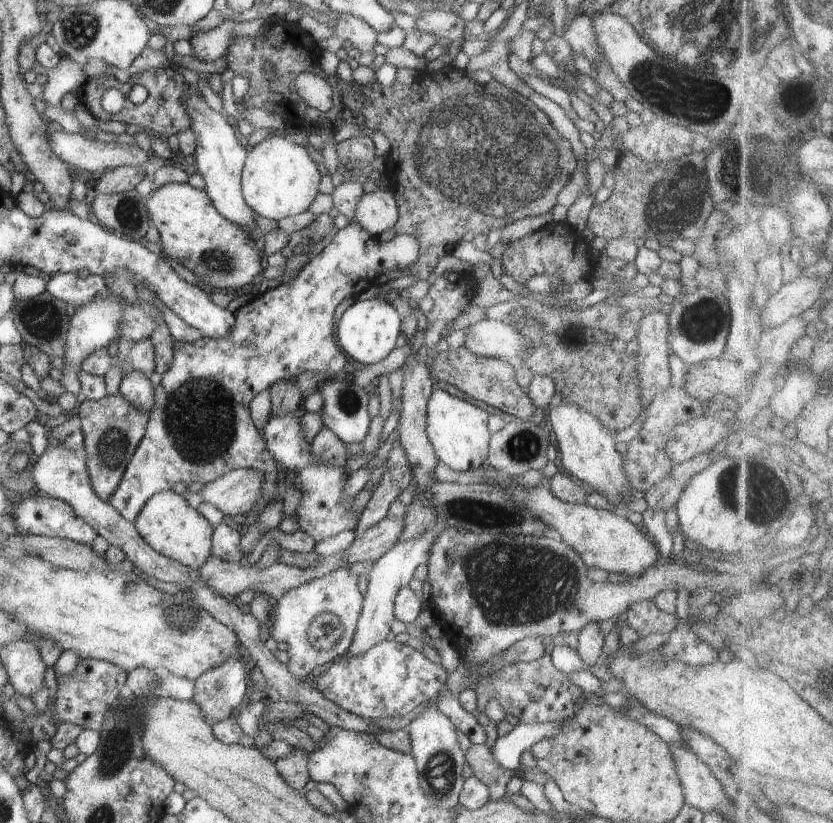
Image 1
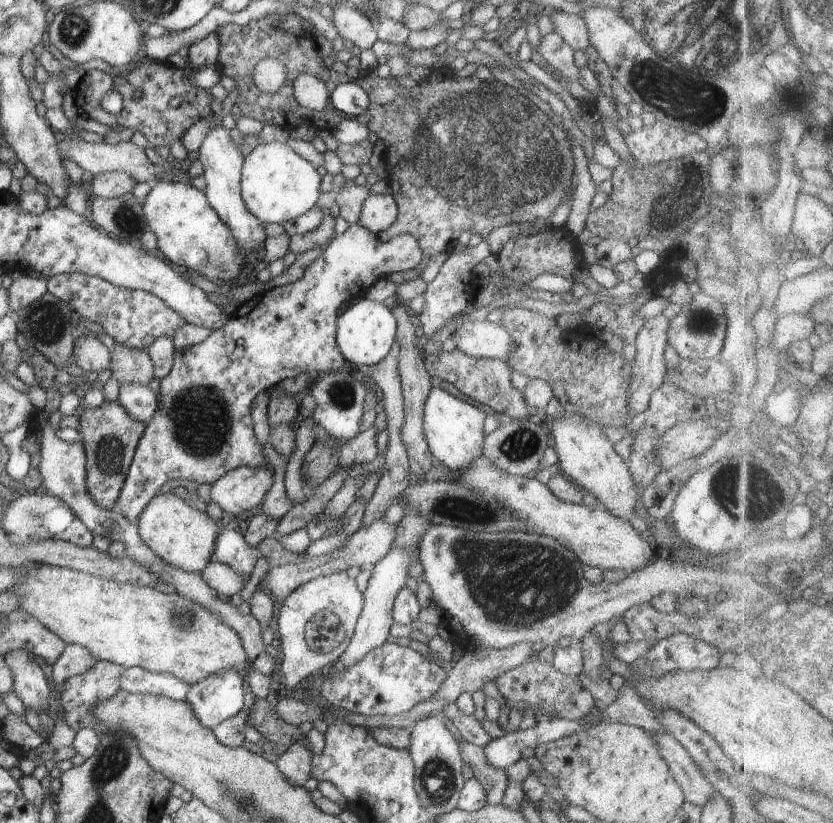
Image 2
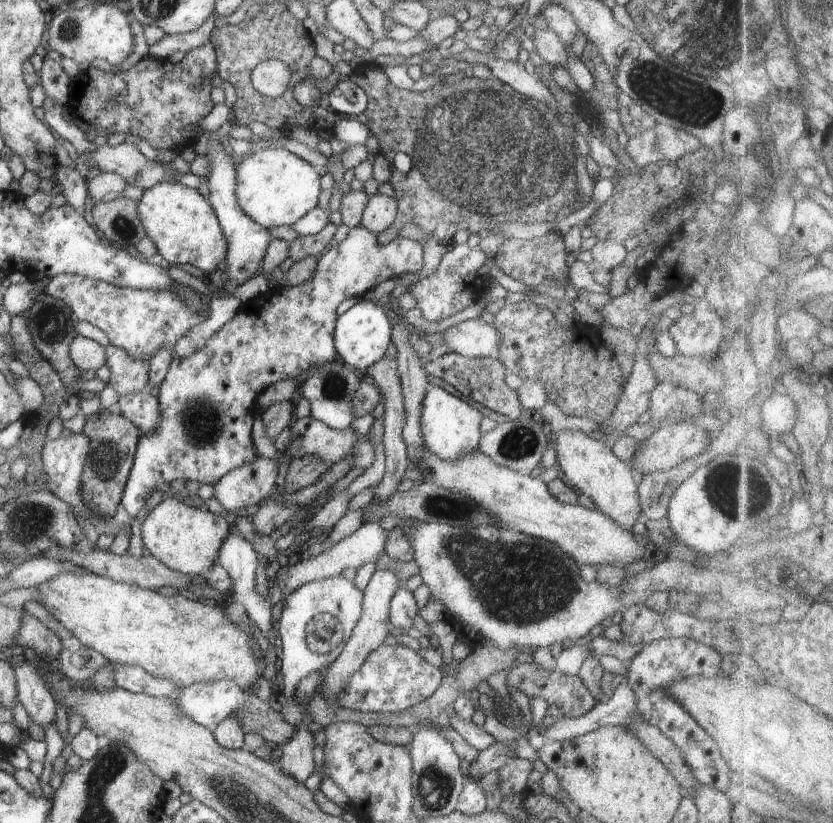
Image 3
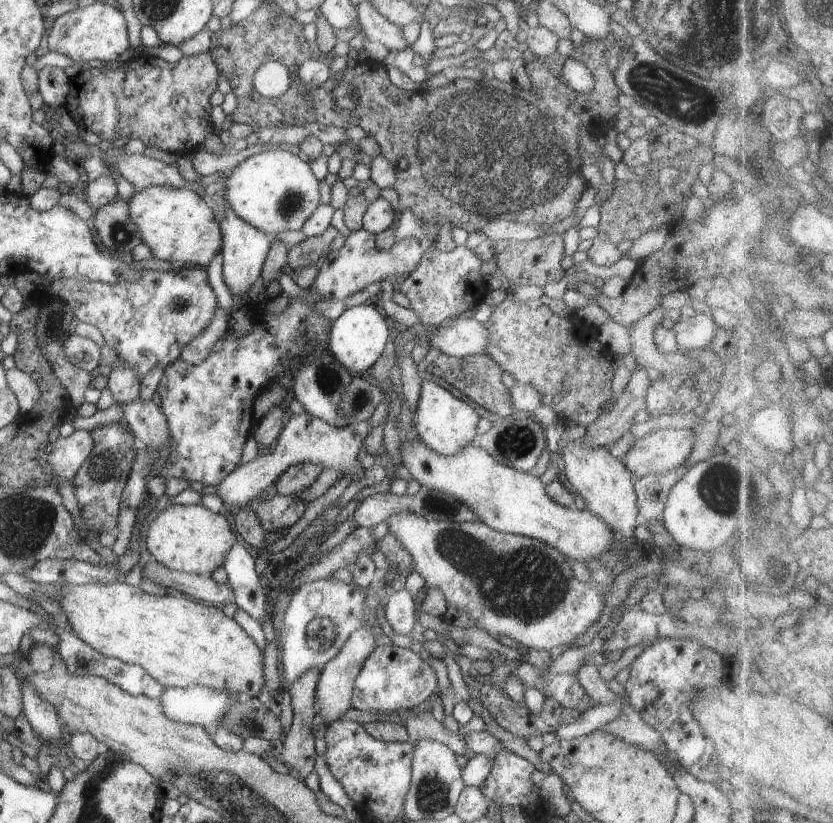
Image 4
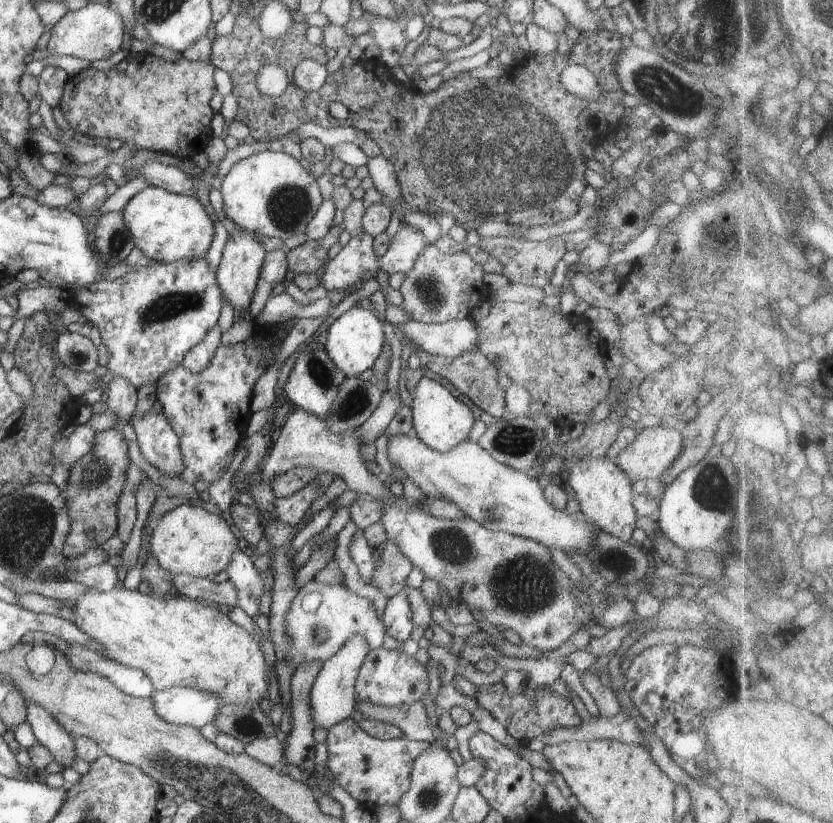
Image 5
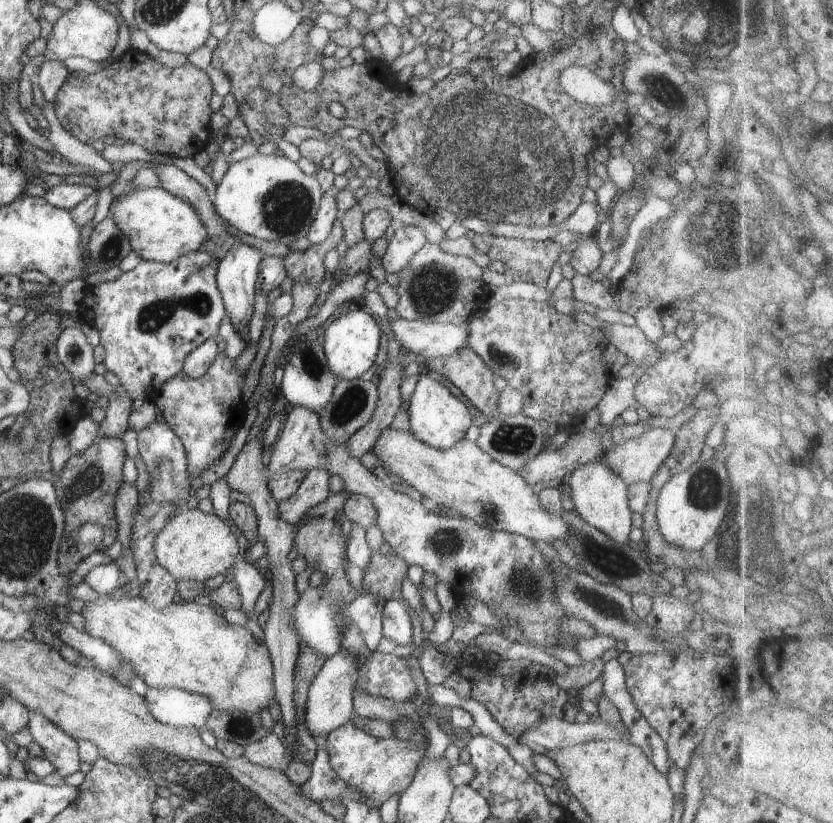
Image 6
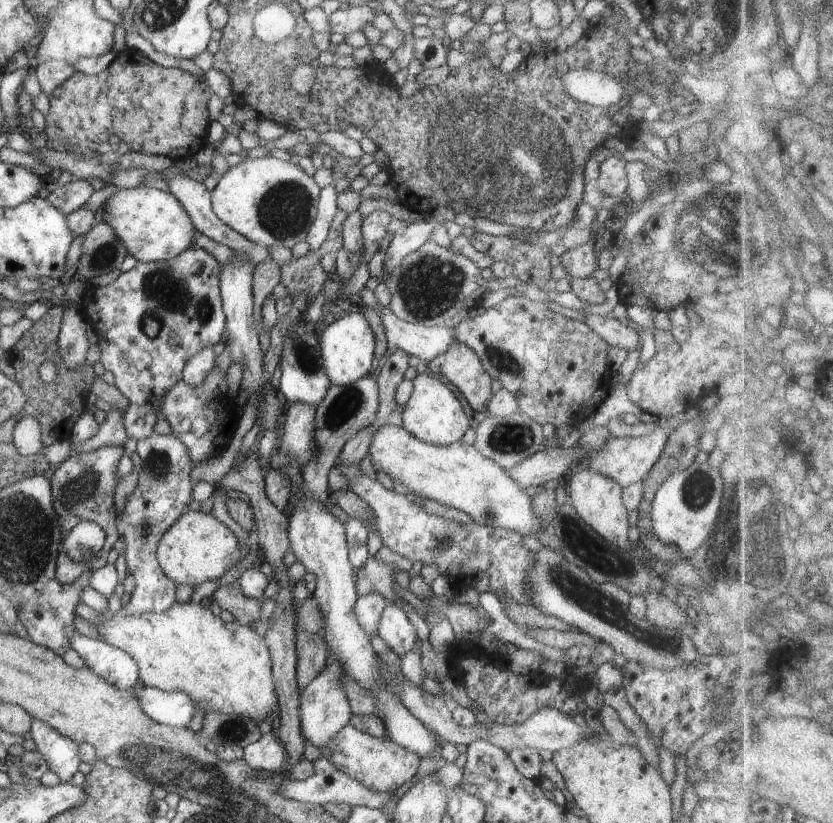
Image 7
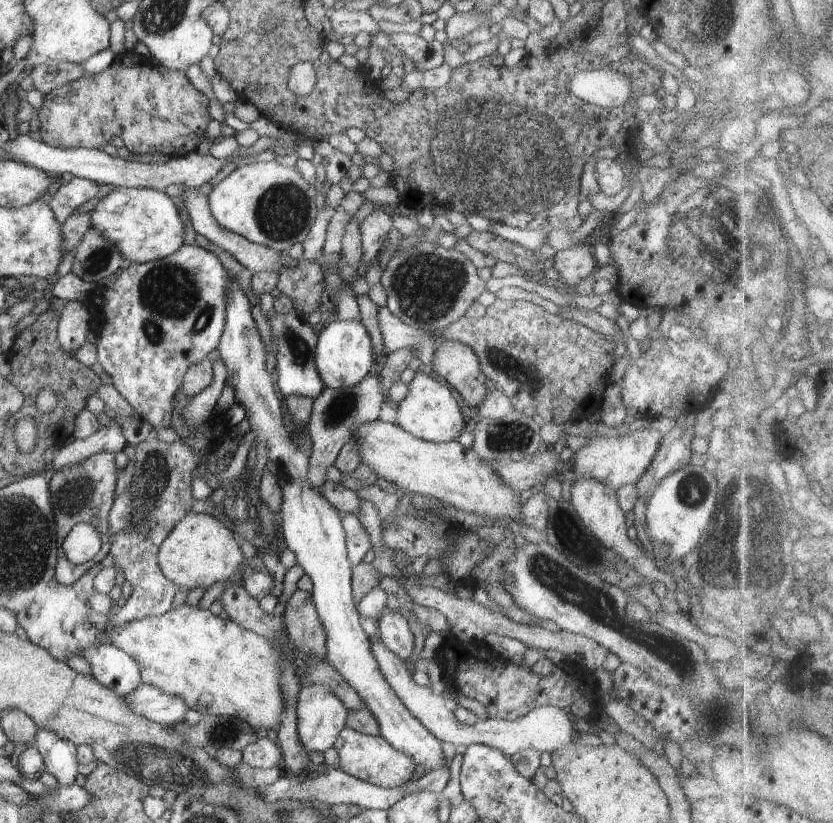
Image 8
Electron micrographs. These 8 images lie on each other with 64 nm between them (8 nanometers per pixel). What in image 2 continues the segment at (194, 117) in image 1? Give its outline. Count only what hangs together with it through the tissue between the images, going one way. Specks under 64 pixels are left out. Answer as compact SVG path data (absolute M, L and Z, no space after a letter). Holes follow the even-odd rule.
M221 123L211 129L200 148L198 149L198 161L204 168L204 178L206 180L205 196L208 205L220 216L224 224L228 224L228 230L232 232L232 238L240 248L244 250L246 258L258 252L258 248L266 240L266 232L260 224L260 220L248 212L246 204L241 196L241 171L244 165L245 157L242 155L238 143L236 144L236 134L234 131L225 129Z

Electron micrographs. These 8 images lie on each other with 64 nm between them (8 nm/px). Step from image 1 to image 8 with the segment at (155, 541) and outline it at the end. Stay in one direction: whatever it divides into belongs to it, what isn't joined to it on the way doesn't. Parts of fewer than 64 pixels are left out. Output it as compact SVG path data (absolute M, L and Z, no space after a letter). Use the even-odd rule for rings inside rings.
M188 513L160 545L158 564L164 576L184 591L207 589L238 574L246 565L233 530L218 517L206 513Z

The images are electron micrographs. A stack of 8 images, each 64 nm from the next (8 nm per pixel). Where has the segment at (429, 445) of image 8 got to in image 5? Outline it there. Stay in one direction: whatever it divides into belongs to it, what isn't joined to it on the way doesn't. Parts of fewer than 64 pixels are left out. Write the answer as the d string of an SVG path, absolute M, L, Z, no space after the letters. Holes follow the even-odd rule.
M407 434L390 435L385 442L394 468L402 468L407 478L422 490L422 495L454 503L466 517L484 525L484 528L520 535L565 553L577 549L584 554L594 540L595 532L599 531L582 513L570 514L554 508L544 498L536 478L494 460L477 442L462 441L444 453Z

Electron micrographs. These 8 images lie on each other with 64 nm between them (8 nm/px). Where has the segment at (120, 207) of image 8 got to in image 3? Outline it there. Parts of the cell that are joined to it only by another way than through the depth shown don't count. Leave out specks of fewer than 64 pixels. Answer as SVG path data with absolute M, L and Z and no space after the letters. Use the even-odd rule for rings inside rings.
M160 182L146 189L138 200L138 218L146 235L156 246L158 254L173 266L193 266L207 277L215 271L226 273L228 242L211 204L192 188L180 183Z

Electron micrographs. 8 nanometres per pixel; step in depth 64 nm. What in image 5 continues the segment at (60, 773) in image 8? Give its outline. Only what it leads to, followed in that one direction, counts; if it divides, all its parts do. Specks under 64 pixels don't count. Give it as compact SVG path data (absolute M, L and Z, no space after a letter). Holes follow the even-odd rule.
M27 702L27 722L39 744L46 746L52 758L64 769L72 769L76 760L75 742L71 734L41 706Z

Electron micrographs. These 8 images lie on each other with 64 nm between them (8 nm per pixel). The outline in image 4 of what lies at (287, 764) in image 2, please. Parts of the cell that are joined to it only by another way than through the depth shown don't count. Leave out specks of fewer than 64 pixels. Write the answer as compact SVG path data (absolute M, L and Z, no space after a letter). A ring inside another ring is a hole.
M318 667L308 669L302 673L290 685L291 709L293 709L293 721L290 731L282 738L282 753L280 761L288 764L292 774L298 778L305 779L311 772L314 772L317 759L315 751L315 735L312 733L312 720L316 716L315 690L321 673Z

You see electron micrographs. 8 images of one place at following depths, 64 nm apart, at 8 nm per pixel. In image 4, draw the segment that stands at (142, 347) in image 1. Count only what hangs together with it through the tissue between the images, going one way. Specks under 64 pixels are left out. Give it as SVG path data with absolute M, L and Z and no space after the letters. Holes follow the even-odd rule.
M106 344L101 347L99 364L112 366L108 388L112 393L114 402L118 406L122 407L139 399L140 382L142 379L137 377L132 367L122 363L116 356L116 351L110 349Z

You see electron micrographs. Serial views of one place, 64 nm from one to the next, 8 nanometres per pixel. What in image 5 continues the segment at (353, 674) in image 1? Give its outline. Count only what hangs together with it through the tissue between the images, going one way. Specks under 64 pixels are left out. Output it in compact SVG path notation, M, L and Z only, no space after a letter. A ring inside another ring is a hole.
M382 647L368 651L355 680L358 701L370 701L389 707L423 700L426 692L428 692L428 679L425 666L417 662L414 656L396 650L385 650Z

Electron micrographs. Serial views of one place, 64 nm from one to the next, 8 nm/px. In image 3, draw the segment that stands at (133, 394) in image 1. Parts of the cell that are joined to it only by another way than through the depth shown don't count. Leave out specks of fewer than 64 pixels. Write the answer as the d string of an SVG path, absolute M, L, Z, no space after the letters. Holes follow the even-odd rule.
M142 391L120 396L115 408L119 413L140 428L140 437L148 436L160 424L158 398Z

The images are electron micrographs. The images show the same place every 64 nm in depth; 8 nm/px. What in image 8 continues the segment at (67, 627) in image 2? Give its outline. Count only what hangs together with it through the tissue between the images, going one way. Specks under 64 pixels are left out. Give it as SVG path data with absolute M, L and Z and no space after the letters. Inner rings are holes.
M184 603L157 617L132 620L121 629L113 629L107 636L115 647L122 649L139 664L142 682L180 697L189 709L197 710L202 715L237 718L256 730L277 731L281 727L285 698L281 689L283 668L279 650L263 636L238 626L232 619L214 616L210 609Z

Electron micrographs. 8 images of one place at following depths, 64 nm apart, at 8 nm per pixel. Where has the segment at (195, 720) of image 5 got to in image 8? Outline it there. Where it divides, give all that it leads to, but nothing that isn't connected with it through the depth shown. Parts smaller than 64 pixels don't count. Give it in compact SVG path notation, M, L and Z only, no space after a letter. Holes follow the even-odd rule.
M144 682L124 698L134 714L166 727L184 721L186 711L189 710L180 697L166 694Z

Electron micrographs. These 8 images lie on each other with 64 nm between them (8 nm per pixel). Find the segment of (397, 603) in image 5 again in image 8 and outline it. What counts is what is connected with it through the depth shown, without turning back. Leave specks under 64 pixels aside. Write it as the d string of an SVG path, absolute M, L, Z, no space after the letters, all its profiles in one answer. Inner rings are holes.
M384 610L376 617L378 637L400 660L408 660L414 652L414 636L407 624L407 616Z

